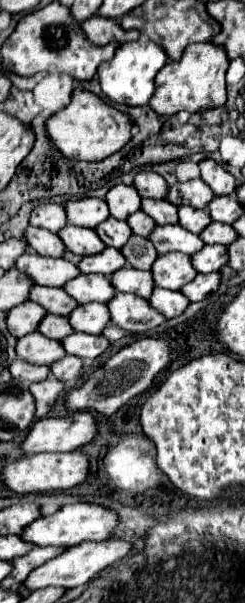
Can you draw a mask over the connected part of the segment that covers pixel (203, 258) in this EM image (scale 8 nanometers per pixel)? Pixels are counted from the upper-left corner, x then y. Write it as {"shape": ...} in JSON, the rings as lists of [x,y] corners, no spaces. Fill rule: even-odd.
{"shape":[[[221,244],[203,246],[199,252],[195,252],[195,256],[191,256],[191,264],[201,274],[219,272],[219,268],[227,264],[227,248]]]}

